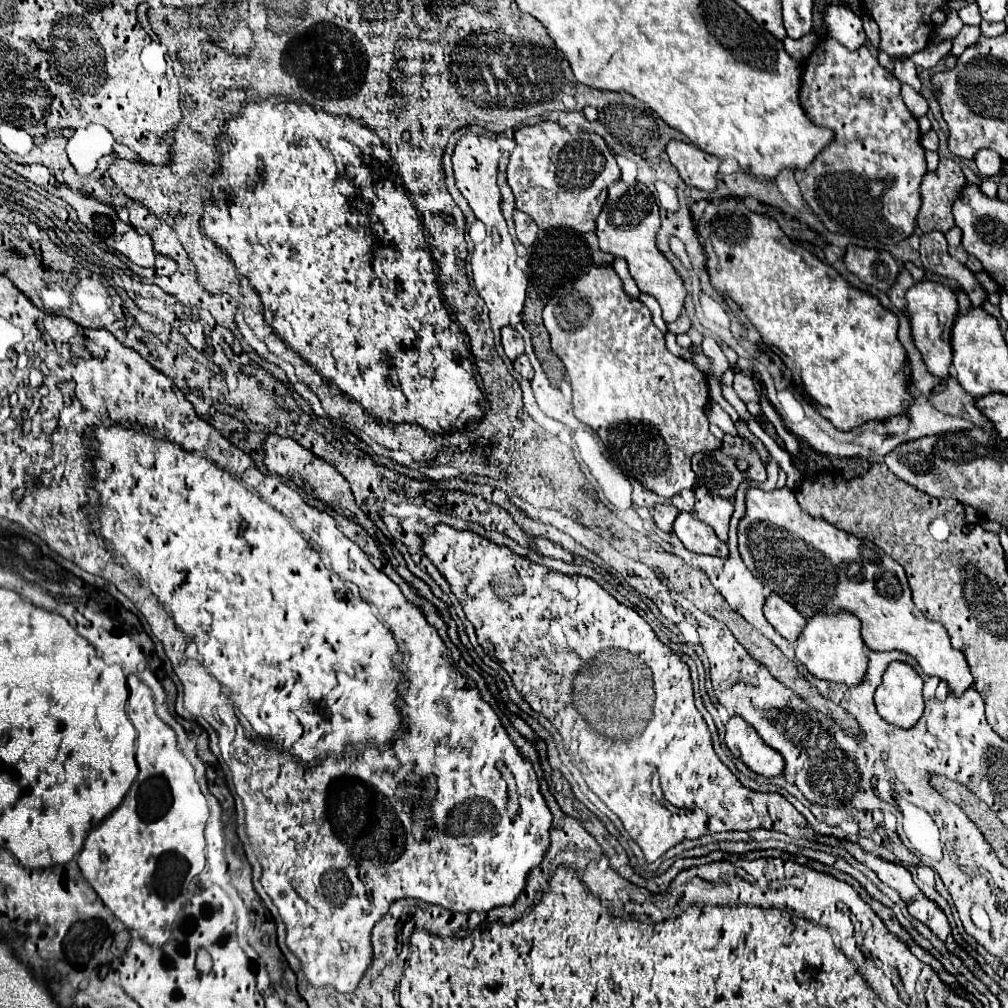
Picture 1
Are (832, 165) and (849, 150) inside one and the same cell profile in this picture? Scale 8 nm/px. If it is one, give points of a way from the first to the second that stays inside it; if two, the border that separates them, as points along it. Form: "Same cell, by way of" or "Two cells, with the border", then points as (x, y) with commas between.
Same cell, by way of (845, 164)

